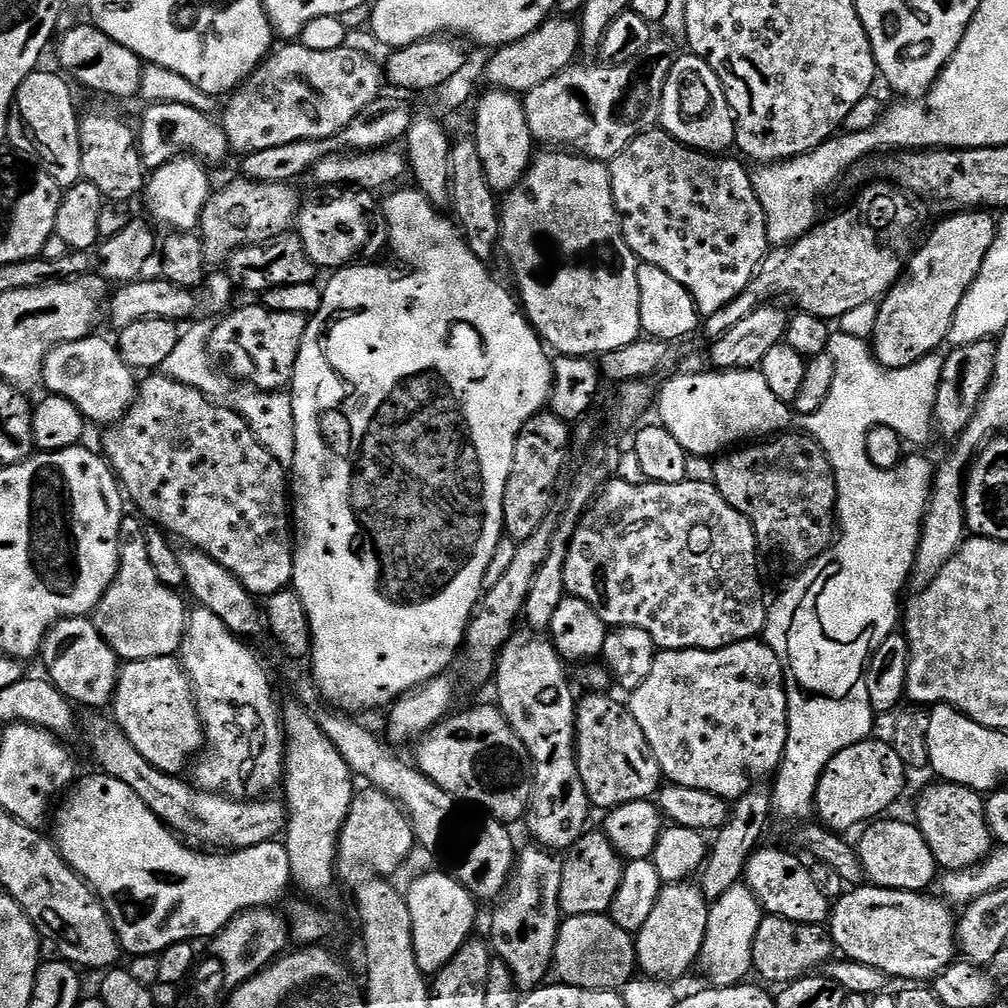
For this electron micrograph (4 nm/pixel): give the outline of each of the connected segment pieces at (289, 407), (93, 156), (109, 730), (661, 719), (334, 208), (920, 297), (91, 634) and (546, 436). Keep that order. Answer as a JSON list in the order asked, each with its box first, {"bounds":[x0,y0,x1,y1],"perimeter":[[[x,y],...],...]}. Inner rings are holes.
[{"bounds":[162,318,296,466],"perimeter":[[[208,318],[189,323],[181,331],[178,346],[174,346],[170,358],[166,358],[162,369],[163,375],[198,390],[209,400],[223,402],[229,408],[235,408],[250,426],[258,442],[262,442],[262,446],[266,446],[266,450],[270,450],[270,454],[274,454],[274,458],[278,458],[280,464],[290,466],[294,462],[296,453],[294,406],[291,395],[284,390],[261,392],[248,386],[237,386],[231,375],[219,376],[216,373],[217,365],[214,363],[214,357],[208,350],[208,337],[211,336],[213,327],[213,321]],[[235,386],[240,388],[235,388]]]},{"bounds":[80,112,146,201],"perimeter":[[[92,112],[80,122],[80,145],[84,148],[82,154],[83,179],[89,180],[104,195],[105,200],[135,201],[146,187],[146,169],[140,149],[138,136],[120,116],[112,112]]]},{"bounds":[82,714,288,850],"perimeter":[[[88,714],[82,720],[82,732],[88,739],[88,748],[96,759],[101,773],[118,778],[118,782],[126,782],[154,815],[168,825],[173,832],[189,841],[198,840],[199,845],[217,844],[220,850],[239,850],[258,846],[267,840],[277,839],[285,831],[288,824],[288,807],[283,799],[273,798],[233,798],[222,792],[207,792],[196,787],[195,783],[184,781],[180,776],[169,776],[160,772],[153,764],[146,762],[138,750],[122,734],[115,719],[104,714]]]},{"bounds":[626,639,788,802],"perimeter":[[[763,639],[743,640],[737,644],[731,644],[718,650],[670,650],[669,652],[657,651],[654,658],[654,667],[646,682],[638,686],[627,697],[626,707],[634,714],[634,722],[646,734],[646,742],[650,742],[650,750],[654,758],[658,758],[660,775],[667,783],[678,786],[690,786],[690,790],[706,790],[715,796],[729,802],[737,800],[742,794],[749,792],[751,788],[757,787],[761,782],[773,775],[779,769],[780,759],[784,757],[786,750],[786,738],[788,737],[788,695],[784,689],[784,671],[770,646]]]},{"bounds":[298,191,368,270],"perimeter":[[[355,191],[337,192],[340,193],[330,197],[329,200],[316,200],[313,204],[305,203],[298,212],[300,241],[310,262],[314,262],[320,270],[349,267],[359,257],[356,255],[368,244],[368,216],[364,213],[363,202],[355,196],[357,195]]]},{"bounds":[870,210,997,368],"perimeter":[[[965,210],[943,218],[945,220],[929,234],[928,241],[913,254],[912,260],[910,256],[900,279],[875,309],[876,325],[872,328],[872,336],[870,335],[870,347],[877,363],[883,368],[910,366],[915,360],[935,353],[936,347],[947,341],[954,314],[978,270],[982,270],[982,262],[986,262],[986,254],[994,242],[997,217],[988,210]]]},{"bounds":[39,616,122,710],"perimeter":[[[88,616],[59,620],[46,634],[39,659],[44,660],[47,680],[73,705],[88,708],[84,710],[104,710],[111,705],[122,661]]]},{"bounds":[502,410,574,541],"perimeter":[[[550,410],[540,412],[522,430],[514,446],[514,462],[510,466],[510,478],[502,498],[502,518],[506,535],[514,541],[530,538],[545,523],[548,507],[552,504],[552,495],[556,492],[556,483],[560,480],[560,471],[564,468],[564,455],[568,452],[568,439],[574,432],[569,421],[558,418]]]}]

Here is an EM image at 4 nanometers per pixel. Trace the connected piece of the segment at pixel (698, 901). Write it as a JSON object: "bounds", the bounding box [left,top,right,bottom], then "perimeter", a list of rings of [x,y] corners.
{"bounds":[634,883,710,982],"perimeter":[[[695,883],[664,884],[654,910],[650,910],[650,918],[646,918],[646,926],[634,936],[637,969],[647,979],[661,982],[677,982],[691,968],[693,971],[700,959],[709,907],[710,902]]]}

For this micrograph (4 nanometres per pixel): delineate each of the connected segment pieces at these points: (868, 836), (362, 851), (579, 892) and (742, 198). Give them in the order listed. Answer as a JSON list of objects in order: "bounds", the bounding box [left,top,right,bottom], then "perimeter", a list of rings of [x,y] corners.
[{"bounds":[858,818,938,892],"perimeter":[[[880,818],[869,823],[863,829],[858,843],[860,861],[869,885],[890,890],[906,890],[907,892],[924,892],[933,887],[938,876],[938,865],[934,854],[930,854],[930,846],[926,846],[926,838],[922,838],[915,823],[904,820],[888,820]]]},{"bounds":[338,786,418,878],"perimeter":[[[371,786],[365,787],[365,792],[357,791],[345,819],[344,828],[340,832],[338,860],[348,868],[369,868],[369,873],[377,877],[392,878],[396,871],[408,860],[412,847],[417,847],[418,841],[412,824],[408,821],[403,807],[397,801],[391,800],[385,792]]]},{"bounds":[560,831,625,917],"perimeter":[[[585,831],[562,856],[560,911],[565,917],[611,913],[614,894],[622,882],[625,861],[612,849],[603,831],[592,831]]]},{"bounds":[610,130,770,317],"perimeter":[[[653,130],[643,132],[641,136],[635,136],[630,142],[630,146],[626,146],[626,150],[622,150],[622,154],[618,154],[610,161],[614,202],[620,215],[622,234],[626,238],[630,250],[636,256],[637,261],[658,266],[658,270],[666,270],[666,274],[670,274],[670,278],[674,278],[674,282],[678,282],[678,286],[686,286],[686,290],[692,296],[692,301],[696,303],[697,312],[705,317],[713,316],[715,312],[722,310],[722,306],[726,306],[734,298],[738,298],[738,294],[742,294],[742,290],[746,290],[746,286],[760,268],[760,263],[764,261],[764,257],[770,251],[768,231],[766,230],[766,214],[762,210],[762,202],[758,202],[756,197],[749,169],[744,169],[739,164],[739,162],[741,163],[739,159],[736,159],[737,161],[724,159],[728,158],[720,154],[700,152],[696,148],[687,148],[685,144],[679,144],[670,133],[663,130]]]}]

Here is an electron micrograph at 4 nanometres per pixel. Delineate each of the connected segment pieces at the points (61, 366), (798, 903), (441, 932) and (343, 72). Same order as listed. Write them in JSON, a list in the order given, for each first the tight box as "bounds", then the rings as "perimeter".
[{"bounds":[42,334,138,426],"perimeter":[[[89,334],[86,338],[59,344],[54,350],[50,350],[50,354],[44,359],[42,384],[45,389],[48,387],[47,391],[51,395],[61,396],[74,402],[74,406],[78,406],[78,410],[84,415],[85,421],[92,423],[93,420],[94,423],[100,424],[99,426],[111,426],[128,413],[128,408],[134,402],[138,376],[122,358],[119,348],[111,339],[103,340],[96,334]]]},{"bounds":[743,846,830,925],"perimeter":[[[767,846],[757,848],[744,867],[743,883],[753,892],[767,915],[790,918],[790,922],[827,925],[830,919],[830,897],[818,890],[818,882],[814,882],[811,867],[807,863],[800,864],[799,858],[795,856],[797,853],[792,852]]]},{"bounds":[406,871,478,978],"perimeter":[[[439,871],[418,877],[406,889],[410,918],[413,919],[414,958],[417,959],[418,970],[428,978],[443,970],[473,935],[478,907],[478,901],[469,888],[459,884],[447,871]]]},{"bounds":[222,42,386,157],"perimeter":[[[288,42],[283,45],[285,48],[277,47],[275,51],[264,57],[254,71],[252,71],[248,79],[227,97],[228,105],[224,108],[224,116],[222,115],[222,123],[224,126],[224,138],[229,149],[232,148],[236,152],[240,152],[241,157],[246,157],[251,152],[258,150],[270,150],[274,146],[286,146],[286,142],[298,142],[299,140],[325,140],[328,136],[335,136],[350,123],[358,114],[362,114],[362,110],[366,110],[366,106],[370,106],[370,102],[380,99],[382,89],[385,87],[386,77],[382,71],[381,65],[375,59],[364,56],[355,50],[346,47],[338,50],[306,50],[306,46],[302,46],[298,42]]]}]

